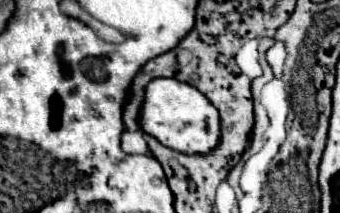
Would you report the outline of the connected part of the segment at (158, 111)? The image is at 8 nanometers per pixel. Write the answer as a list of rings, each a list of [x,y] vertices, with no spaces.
[[[152,79],[146,87],[146,101],[142,107],[142,129],[154,135],[162,145],[184,155],[206,155],[218,147],[220,141],[220,113],[196,87],[178,79]]]

